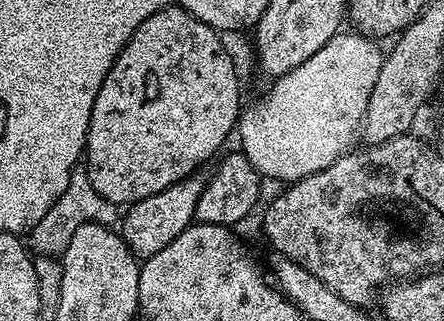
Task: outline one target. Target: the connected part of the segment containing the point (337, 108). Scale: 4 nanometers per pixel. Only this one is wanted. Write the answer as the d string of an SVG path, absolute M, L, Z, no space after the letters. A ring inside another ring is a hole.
M337 34L330 38L330 42L326 42L326 46L322 46L322 50L318 50L318 54L310 54L310 58L306 58L306 62L302 62L302 66L292 68L284 76L277 76L271 81L272 89L261 98L256 104L256 109L245 107L238 121L238 136L240 132L239 151L244 153L246 158L250 158L250 166L254 166L254 170L260 173L261 177L272 180L284 180L283 182L295 182L306 178L310 174L314 174L318 170L322 170L326 166L330 166L343 156L345 152L353 147L352 139L357 139L358 133L361 131L364 123L364 115L368 109L370 102L370 94L374 90L374 86L378 82L378 70L382 66L385 53L380 52L380 48L375 39L369 38L363 34L351 34L352 36L344 36L345 34Z

